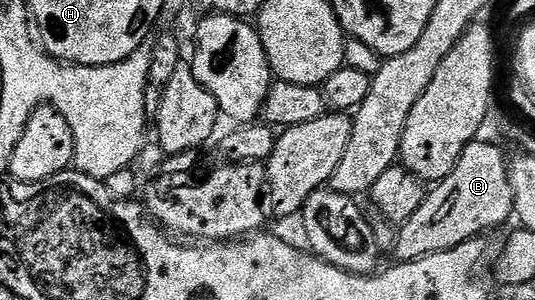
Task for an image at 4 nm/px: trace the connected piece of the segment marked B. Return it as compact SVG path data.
M470 142L461 152L453 172L430 187L421 208L398 227L394 257L400 262L412 262L427 254L456 250L470 238L486 235L495 230L515 213L515 197L511 187L511 174L507 171L508 155L491 142Z

